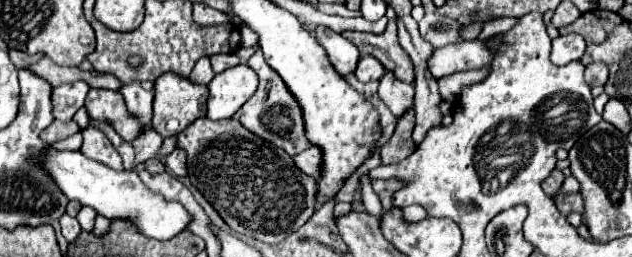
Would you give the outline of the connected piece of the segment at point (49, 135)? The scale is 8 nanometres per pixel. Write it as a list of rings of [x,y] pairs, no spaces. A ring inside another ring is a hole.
[[[74,120],[67,121],[67,123],[63,123],[63,121],[53,121],[45,131],[41,131],[41,139],[45,141],[45,143],[55,143],[55,141],[61,141],[61,139],[67,139],[67,137],[72,136],[73,133],[77,133],[79,131],[79,127],[77,127],[77,123]]]

